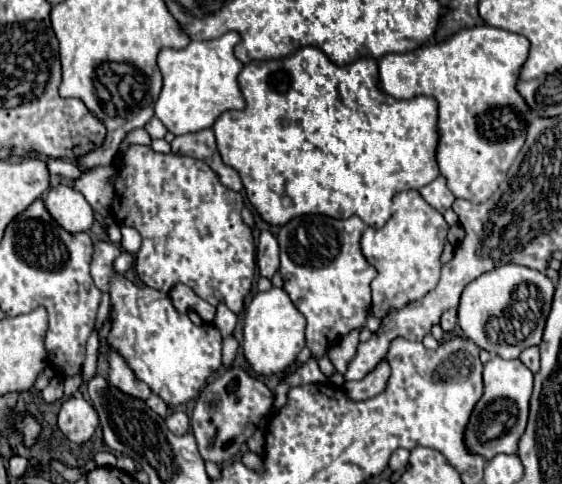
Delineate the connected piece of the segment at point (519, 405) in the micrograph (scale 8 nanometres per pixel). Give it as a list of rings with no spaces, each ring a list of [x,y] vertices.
[[[496,355],[484,365],[484,395],[474,405],[470,421],[464,431],[464,443],[472,455],[490,461],[494,455],[500,453],[518,453],[518,439],[522,437],[522,431],[526,431],[528,423],[532,379],[532,371],[520,359],[506,361]]]

